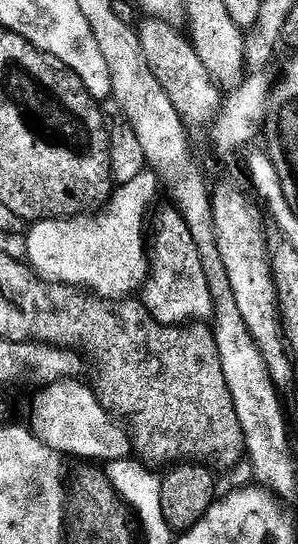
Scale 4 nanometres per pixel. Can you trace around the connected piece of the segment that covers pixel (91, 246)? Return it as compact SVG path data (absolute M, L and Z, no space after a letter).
M151 168L141 170L138 176L130 181L121 183L109 198L109 206L102 220L100 216L82 216L78 218L48 219L33 223L29 227L26 238L26 262L31 271L45 283L64 284L74 288L82 288L97 299L106 302L119 302L132 294L141 293L151 273L151 253L148 254L146 244L146 220L150 206L154 205L160 192L163 191L163 183L159 174Z

